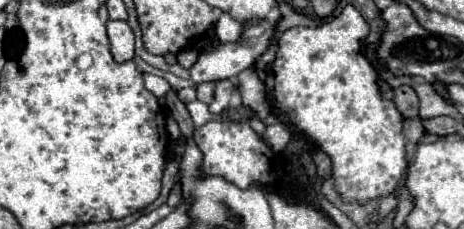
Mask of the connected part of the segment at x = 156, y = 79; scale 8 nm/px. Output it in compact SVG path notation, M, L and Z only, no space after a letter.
M145 74L145 88L157 96L157 98L164 97L169 92L164 91L162 78L153 74Z

